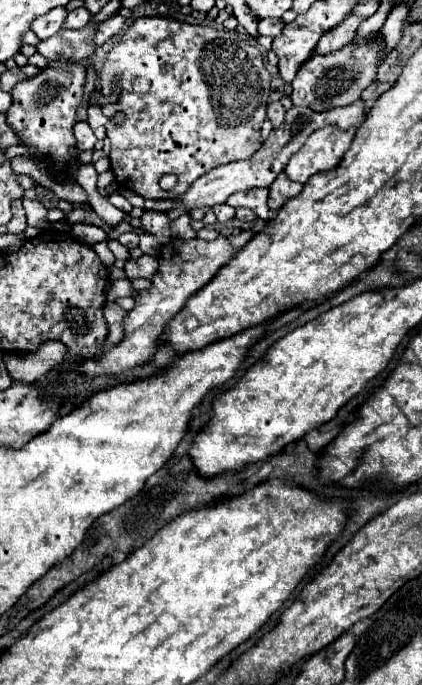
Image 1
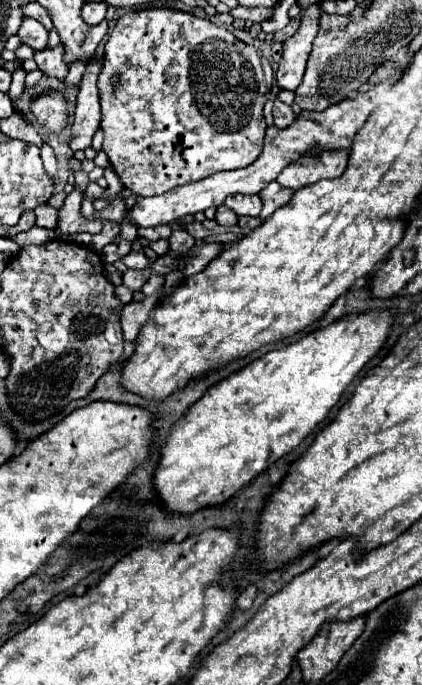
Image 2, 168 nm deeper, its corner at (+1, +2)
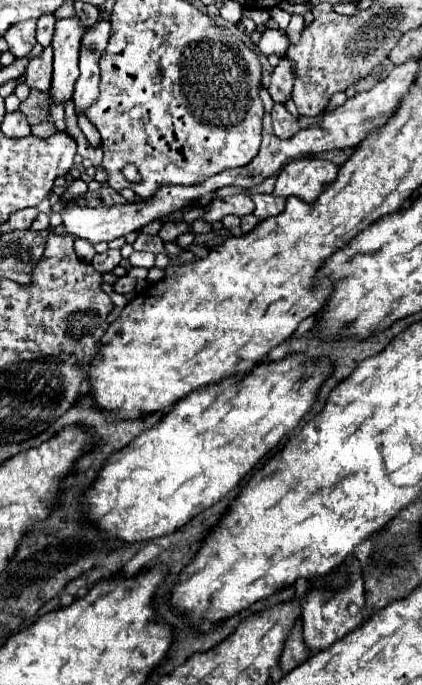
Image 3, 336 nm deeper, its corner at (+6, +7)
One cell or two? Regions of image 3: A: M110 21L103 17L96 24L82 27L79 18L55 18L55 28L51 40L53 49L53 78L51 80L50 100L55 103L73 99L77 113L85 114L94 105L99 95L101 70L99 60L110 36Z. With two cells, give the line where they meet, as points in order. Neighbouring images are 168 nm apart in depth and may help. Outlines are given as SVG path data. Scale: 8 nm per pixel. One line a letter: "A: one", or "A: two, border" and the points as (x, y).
A: two, border (87, 27), (80, 40), (78, 75), (73, 85), (73, 98)

